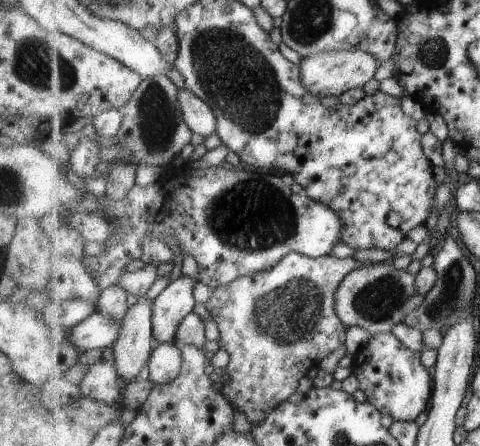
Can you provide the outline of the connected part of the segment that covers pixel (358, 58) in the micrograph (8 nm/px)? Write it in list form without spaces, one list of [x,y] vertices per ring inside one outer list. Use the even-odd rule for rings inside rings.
[[[361,49],[328,51],[312,55],[312,57],[306,57],[301,68],[303,69],[304,85],[308,86],[310,93],[315,93],[316,97],[319,98],[328,96],[341,97],[343,93],[354,88],[364,87],[369,81],[372,81],[376,77],[378,69],[380,69],[380,60],[376,55]]]

